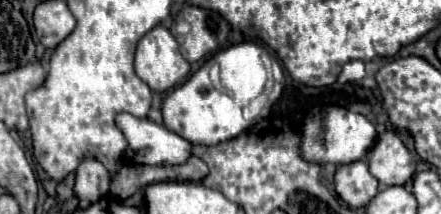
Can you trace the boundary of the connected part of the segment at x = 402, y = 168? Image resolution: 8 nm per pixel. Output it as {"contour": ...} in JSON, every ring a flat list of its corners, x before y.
{"contour":[[383,132,367,152,369,172,383,186,403,186,413,178,415,162,395,132]]}

